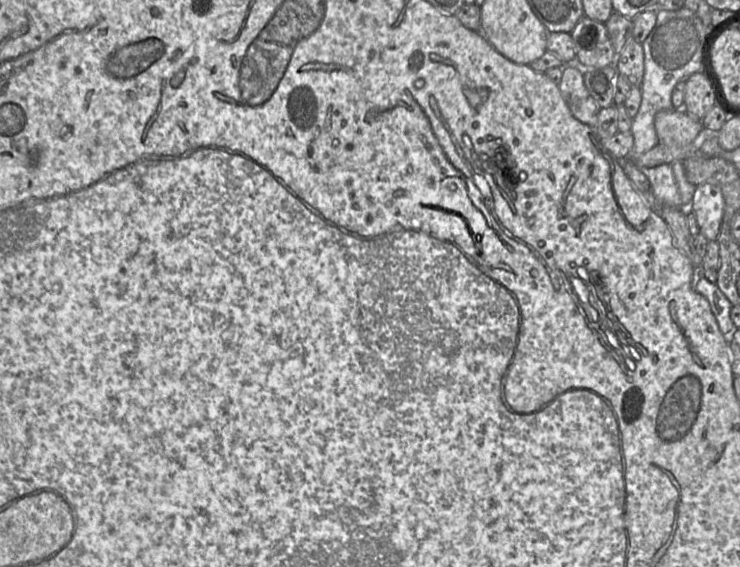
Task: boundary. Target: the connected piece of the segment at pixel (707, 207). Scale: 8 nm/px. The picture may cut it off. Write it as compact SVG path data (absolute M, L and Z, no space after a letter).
M713 184L698 185L693 194L690 211L696 218L700 233L709 241L716 240L724 214L721 189Z

